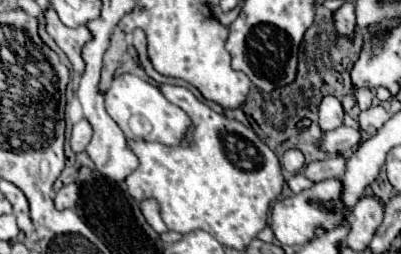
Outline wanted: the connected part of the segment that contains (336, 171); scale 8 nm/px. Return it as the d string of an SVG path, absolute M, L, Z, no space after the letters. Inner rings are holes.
M341 155L327 157L323 161L313 161L313 163L305 165L305 169L303 169L303 175L311 181L323 181L329 177L341 179L343 173L345 173L345 159Z

